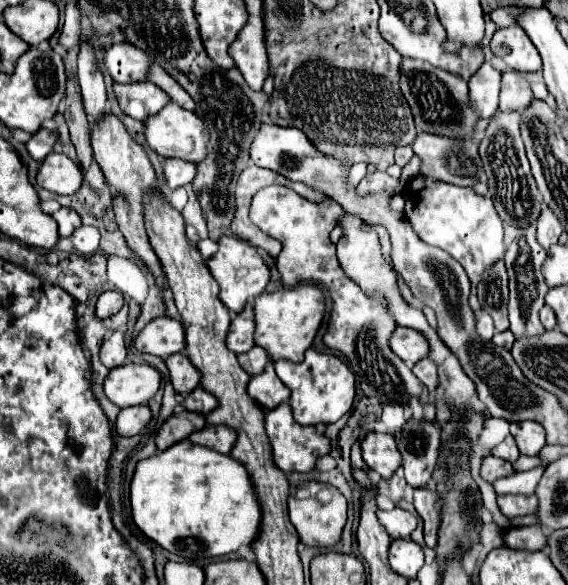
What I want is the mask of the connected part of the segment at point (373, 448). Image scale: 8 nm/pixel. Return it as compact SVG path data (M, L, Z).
M371 431L365 435L361 449L363 449L363 461L367 463L367 467L379 473L383 479L391 479L391 475L401 465L401 453L397 449L393 435Z

